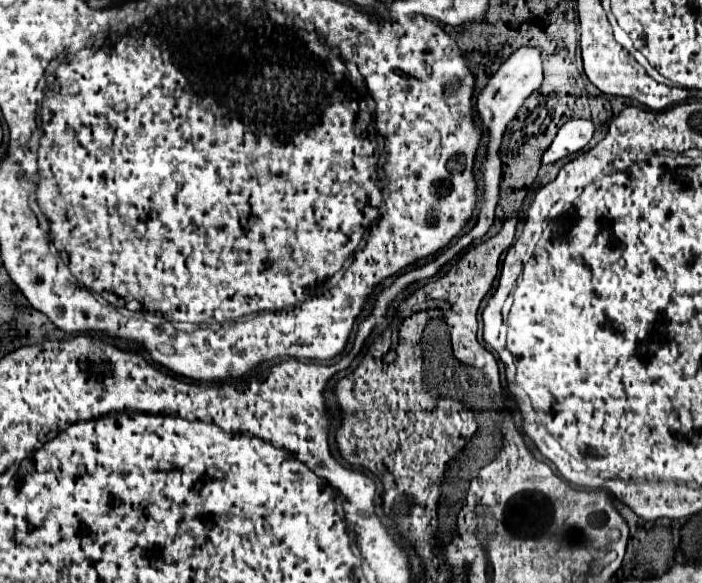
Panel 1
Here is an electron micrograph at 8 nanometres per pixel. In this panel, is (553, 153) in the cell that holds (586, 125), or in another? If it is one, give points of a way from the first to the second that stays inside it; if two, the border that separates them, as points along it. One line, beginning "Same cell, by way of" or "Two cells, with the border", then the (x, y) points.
Same cell, by way of (570, 132)

